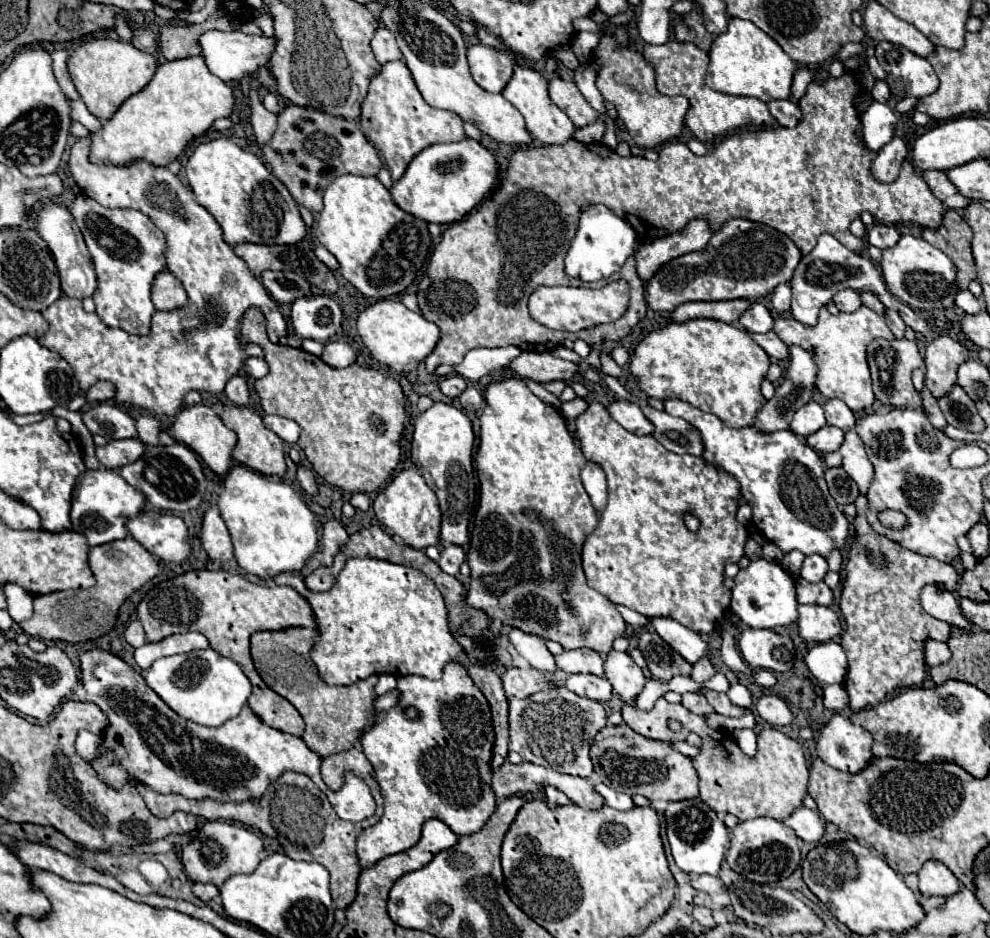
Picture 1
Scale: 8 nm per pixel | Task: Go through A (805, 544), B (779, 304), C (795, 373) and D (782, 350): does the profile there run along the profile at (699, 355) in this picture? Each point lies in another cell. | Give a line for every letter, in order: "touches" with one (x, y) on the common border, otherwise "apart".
A: touches (706, 411)
B: apart
C: touches (756, 412)
D: touches (761, 347)

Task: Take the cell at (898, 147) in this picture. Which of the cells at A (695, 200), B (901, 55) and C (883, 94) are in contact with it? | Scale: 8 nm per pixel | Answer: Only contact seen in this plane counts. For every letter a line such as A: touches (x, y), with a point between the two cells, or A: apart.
A: touches (881, 181)
B: apart
C: apart

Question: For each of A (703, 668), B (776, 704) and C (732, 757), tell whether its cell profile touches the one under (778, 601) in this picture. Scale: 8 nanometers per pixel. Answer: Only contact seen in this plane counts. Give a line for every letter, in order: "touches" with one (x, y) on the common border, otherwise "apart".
A: apart
B: apart
C: apart

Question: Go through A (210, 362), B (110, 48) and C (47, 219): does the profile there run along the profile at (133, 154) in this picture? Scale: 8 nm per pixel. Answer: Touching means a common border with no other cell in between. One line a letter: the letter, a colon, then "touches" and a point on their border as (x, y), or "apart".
A: touches (119, 165)
B: touches (132, 94)
C: apart

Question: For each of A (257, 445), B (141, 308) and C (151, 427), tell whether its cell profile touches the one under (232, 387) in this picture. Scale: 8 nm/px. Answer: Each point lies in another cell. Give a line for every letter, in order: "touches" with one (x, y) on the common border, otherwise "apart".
A: touches (237, 404)
B: apart
C: apart

